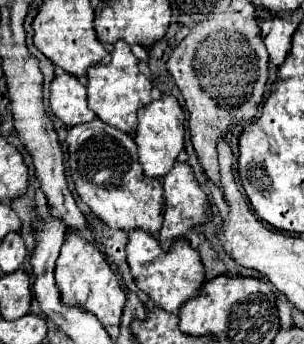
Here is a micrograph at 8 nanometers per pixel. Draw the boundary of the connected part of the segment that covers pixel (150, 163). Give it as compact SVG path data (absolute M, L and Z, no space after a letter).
M161 95L159 99L151 101L147 107L139 109L139 123L135 127L135 143L139 151L139 163L147 175L157 175L159 179L173 167L177 161L179 151L183 149L183 125L185 125L185 113L179 105L179 101L171 95Z

